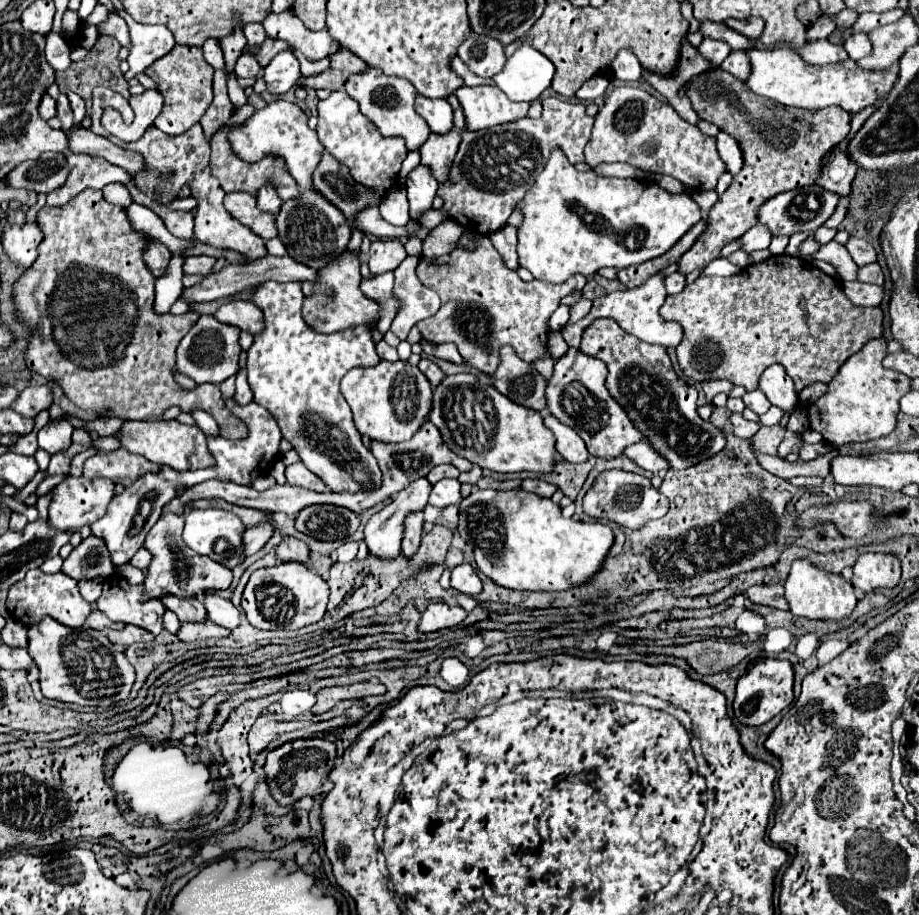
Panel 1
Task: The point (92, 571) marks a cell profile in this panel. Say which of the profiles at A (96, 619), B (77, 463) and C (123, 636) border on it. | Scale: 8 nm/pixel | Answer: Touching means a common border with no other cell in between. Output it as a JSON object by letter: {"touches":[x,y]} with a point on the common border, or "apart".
{"A":"apart","B":"apart","C":"apart"}

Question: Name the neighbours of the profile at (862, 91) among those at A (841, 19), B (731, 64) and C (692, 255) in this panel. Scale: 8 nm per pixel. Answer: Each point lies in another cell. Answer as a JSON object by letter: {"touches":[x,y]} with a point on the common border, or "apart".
{"A":"apart","B":{"touches":[749,64]},"C":{"touches":[794,106]}}

